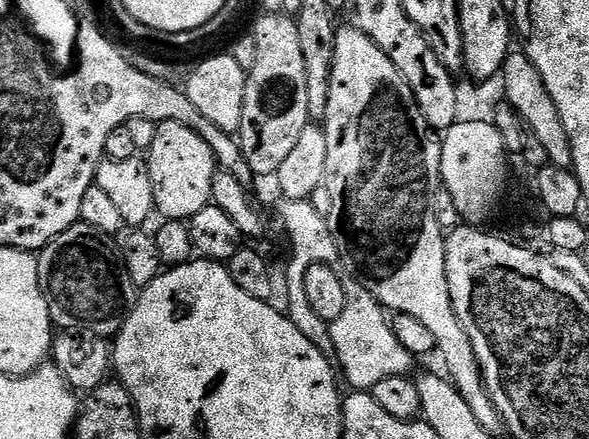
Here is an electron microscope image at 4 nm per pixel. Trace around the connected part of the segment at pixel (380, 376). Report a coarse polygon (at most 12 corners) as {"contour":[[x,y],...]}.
{"contour":[[343,271],[348,306],[329,321],[333,359],[355,392],[410,376],[387,309]]}

